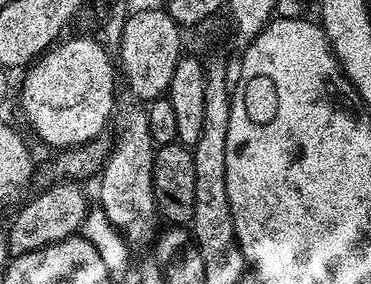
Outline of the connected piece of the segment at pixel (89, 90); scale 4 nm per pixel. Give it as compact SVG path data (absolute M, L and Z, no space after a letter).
M73 36L62 39L60 42L53 45L48 52L44 52L42 56L38 56L32 64L28 65L24 69L23 75L25 77L21 80L21 112L25 115L27 123L33 127L33 132L42 140L45 144L50 144L53 150L64 150L66 148L72 148L74 144L85 144L89 140L96 139L102 135L101 130L104 128L105 123L110 123L111 117L115 112L115 101L113 102L113 68L115 72L115 64L109 61L110 53L107 51L104 44L100 39L94 38L93 40L89 36Z

